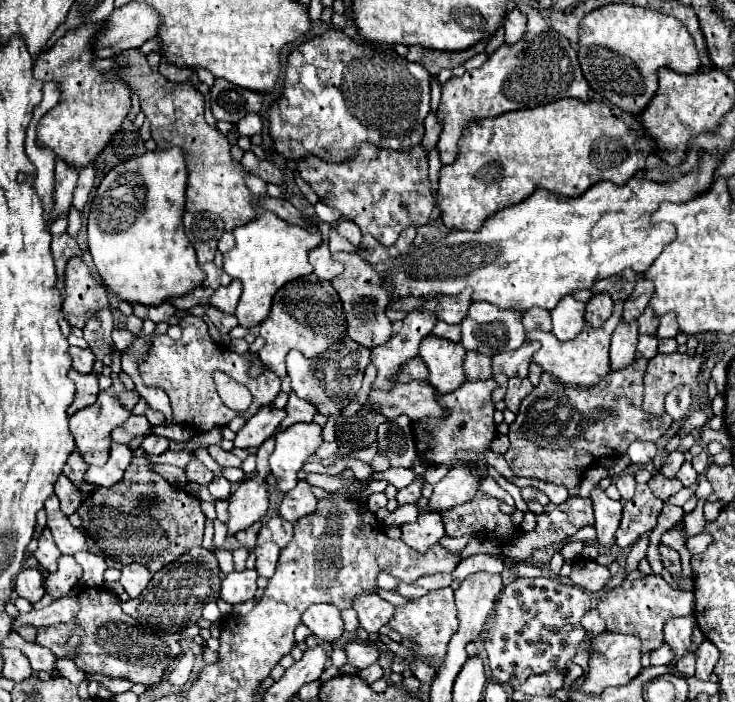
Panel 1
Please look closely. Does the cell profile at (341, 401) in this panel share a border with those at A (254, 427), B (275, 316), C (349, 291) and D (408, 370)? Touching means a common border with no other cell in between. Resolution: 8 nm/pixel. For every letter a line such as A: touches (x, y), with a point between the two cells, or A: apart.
A: apart
B: touches (308, 357)
C: touches (359, 343)
D: apart

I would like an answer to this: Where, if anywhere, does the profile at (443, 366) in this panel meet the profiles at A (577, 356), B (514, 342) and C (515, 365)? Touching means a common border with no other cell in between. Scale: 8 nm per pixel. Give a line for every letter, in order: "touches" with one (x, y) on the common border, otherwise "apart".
A: apart
B: touches (462, 346)
C: apart

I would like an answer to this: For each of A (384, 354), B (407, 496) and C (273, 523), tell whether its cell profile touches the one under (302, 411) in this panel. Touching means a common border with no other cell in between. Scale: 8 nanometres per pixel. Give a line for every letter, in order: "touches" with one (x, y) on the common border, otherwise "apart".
A: apart
B: apart
C: apart

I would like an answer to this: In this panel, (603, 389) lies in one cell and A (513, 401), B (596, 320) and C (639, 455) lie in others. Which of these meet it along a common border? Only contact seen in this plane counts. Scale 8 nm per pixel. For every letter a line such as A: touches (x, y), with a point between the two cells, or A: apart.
A: touches (523, 399)
B: apart
C: touches (638, 440)

